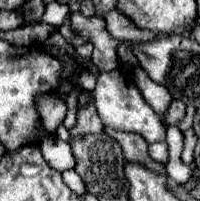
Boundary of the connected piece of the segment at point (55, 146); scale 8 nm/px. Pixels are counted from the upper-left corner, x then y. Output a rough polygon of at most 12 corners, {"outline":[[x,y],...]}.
{"outline":[[49,137],[39,143],[43,159],[57,171],[75,167],[67,141]]}

